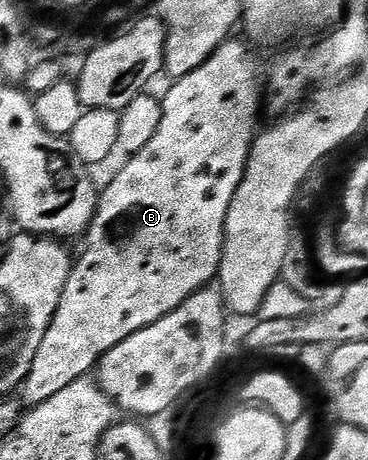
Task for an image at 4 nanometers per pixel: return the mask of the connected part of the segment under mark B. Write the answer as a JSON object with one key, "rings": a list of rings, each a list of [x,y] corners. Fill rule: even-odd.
{"rings":[[[230,39],[223,42],[204,63],[195,67],[195,71],[191,71],[191,75],[183,75],[172,82],[173,86],[161,97],[163,120],[159,122],[155,136],[147,142],[147,147],[143,147],[143,151],[132,154],[126,160],[129,162],[110,179],[106,189],[100,190],[97,213],[93,216],[93,222],[90,223],[83,237],[85,250],[82,251],[81,258],[78,256],[74,260],[73,269],[67,279],[67,287],[63,287],[59,307],[51,319],[51,327],[47,327],[47,335],[43,335],[43,343],[39,343],[39,351],[35,351],[35,363],[31,363],[31,371],[20,386],[19,397],[26,406],[32,407],[39,403],[47,403],[47,399],[51,399],[51,395],[55,395],[58,391],[63,391],[63,387],[75,383],[83,376],[92,374],[101,356],[111,351],[111,347],[123,343],[123,339],[135,335],[135,331],[143,327],[151,327],[151,323],[175,311],[175,307],[182,305],[188,297],[195,295],[200,289],[206,288],[218,276],[221,252],[225,242],[227,211],[231,207],[231,199],[235,199],[235,191],[239,191],[239,183],[245,174],[245,164],[249,162],[249,150],[253,147],[255,130],[258,128],[257,112],[261,109],[261,101],[263,105],[263,69],[257,66],[257,61],[253,58],[252,51],[254,50],[244,40],[241,41]]]}

